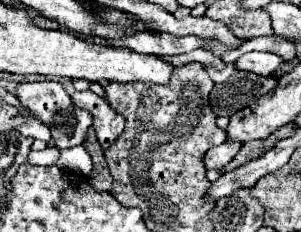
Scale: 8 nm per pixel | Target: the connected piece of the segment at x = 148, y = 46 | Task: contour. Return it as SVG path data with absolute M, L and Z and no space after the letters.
M155 31L129 35L129 39L121 39L121 43L113 43L113 39L105 39L105 41L109 45L129 47L145 55L179 55L179 53L189 53L193 49L199 49L203 45L199 37L173 37L169 33L155 33Z

